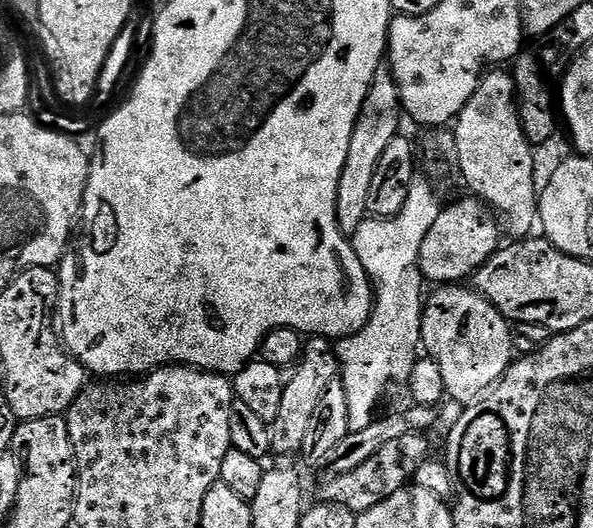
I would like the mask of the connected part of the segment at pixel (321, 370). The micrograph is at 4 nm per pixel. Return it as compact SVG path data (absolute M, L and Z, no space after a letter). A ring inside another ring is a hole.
M309 336L304 340L299 361L284 381L278 418L274 418L274 422L270 425L270 446L273 457L292 456L295 452L305 451L306 434L310 432L310 421L314 418L314 410L326 386L330 386L330 382L338 376L336 347L333 341L327 340L324 336Z

